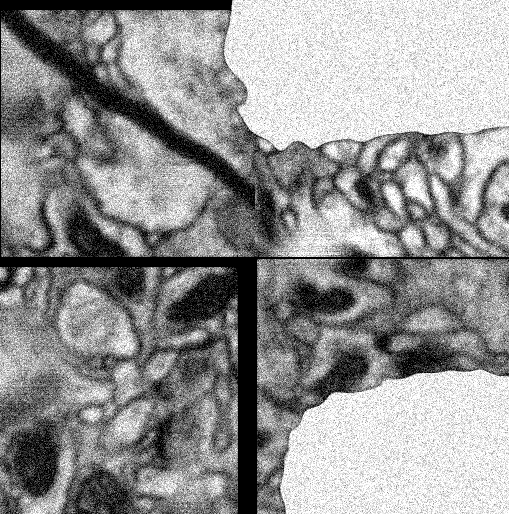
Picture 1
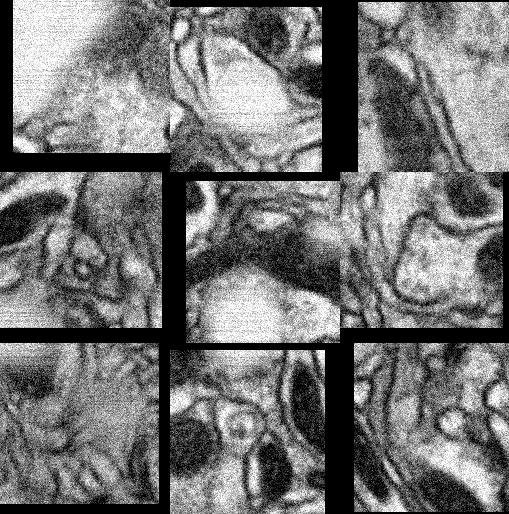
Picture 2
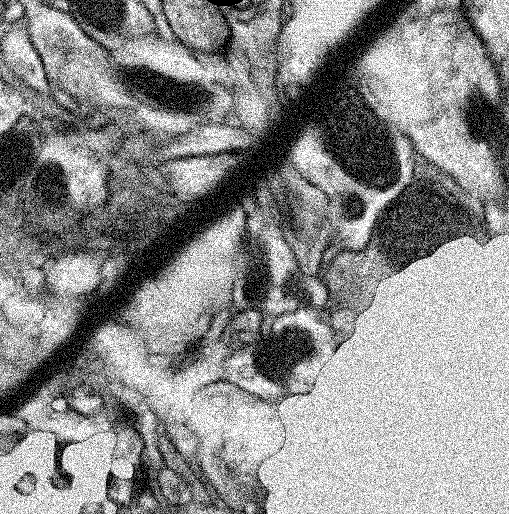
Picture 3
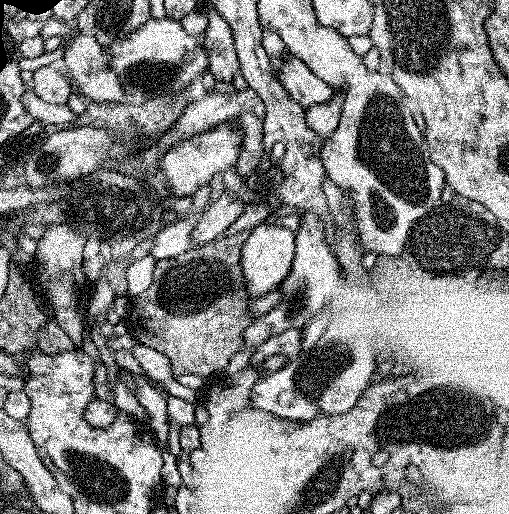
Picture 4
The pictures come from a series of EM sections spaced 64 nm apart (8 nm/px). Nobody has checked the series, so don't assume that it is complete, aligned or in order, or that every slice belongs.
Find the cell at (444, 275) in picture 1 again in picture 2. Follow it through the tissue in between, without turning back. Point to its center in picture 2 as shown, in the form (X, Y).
(124, 86)

